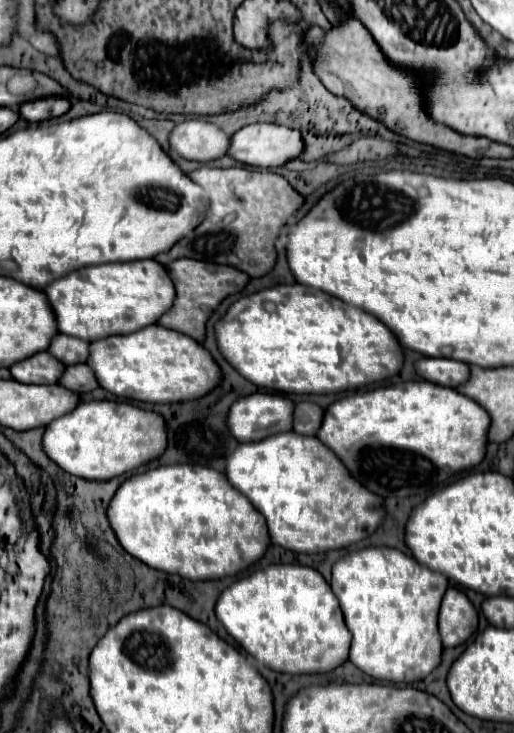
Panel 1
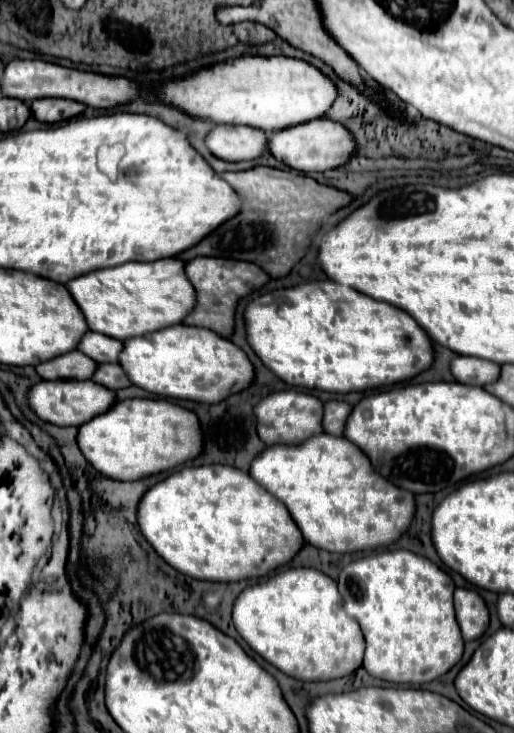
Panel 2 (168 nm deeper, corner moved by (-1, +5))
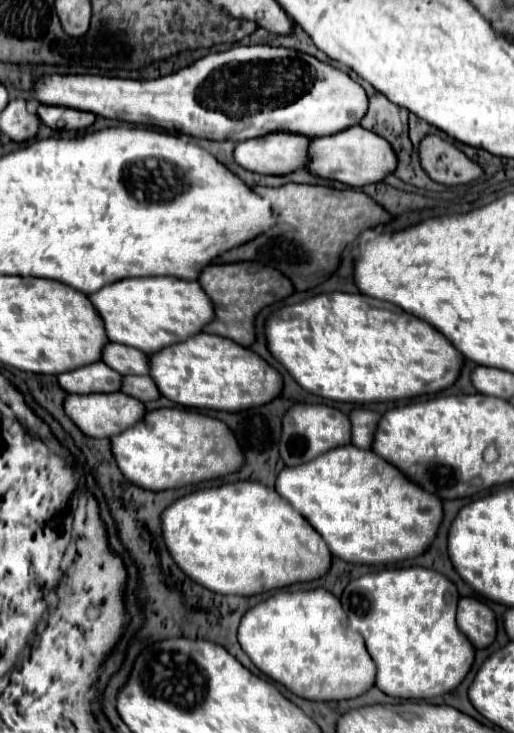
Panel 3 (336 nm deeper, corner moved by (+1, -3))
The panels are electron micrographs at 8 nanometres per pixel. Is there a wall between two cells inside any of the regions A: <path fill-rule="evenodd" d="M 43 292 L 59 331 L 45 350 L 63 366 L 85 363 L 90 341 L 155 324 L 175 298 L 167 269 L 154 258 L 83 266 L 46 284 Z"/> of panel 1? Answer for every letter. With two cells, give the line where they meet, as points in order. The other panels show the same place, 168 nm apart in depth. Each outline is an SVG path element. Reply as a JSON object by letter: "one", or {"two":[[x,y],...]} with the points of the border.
{"A":{"two":[[59,334],[69,334],[88,342]]}}

